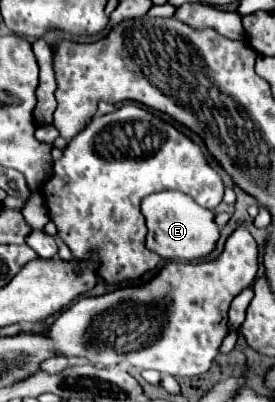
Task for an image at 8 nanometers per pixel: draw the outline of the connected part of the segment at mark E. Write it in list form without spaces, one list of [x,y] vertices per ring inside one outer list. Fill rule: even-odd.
[[[158,192],[142,200],[142,214],[146,216],[146,248],[168,260],[196,260],[210,254],[220,238],[220,228],[214,222],[214,214],[198,206],[182,192]]]

